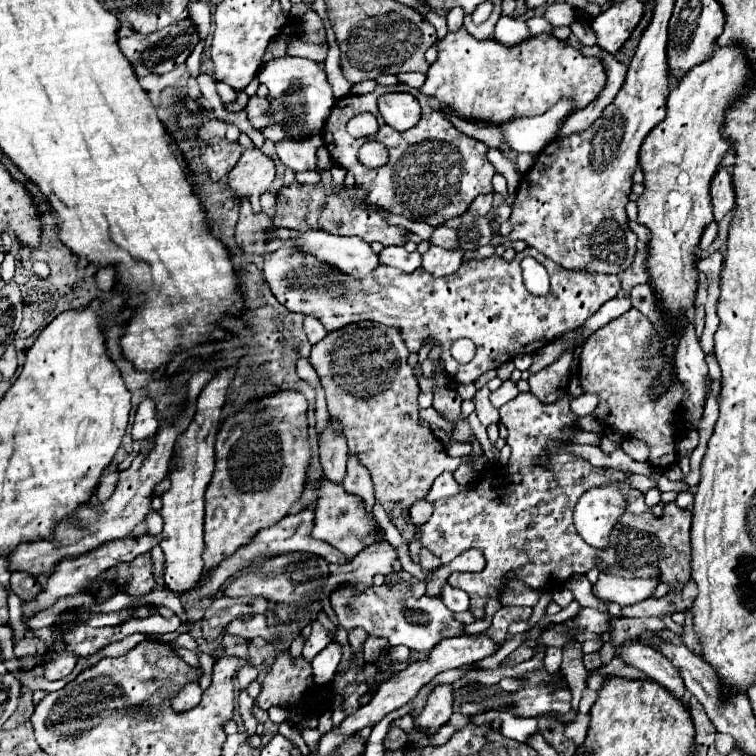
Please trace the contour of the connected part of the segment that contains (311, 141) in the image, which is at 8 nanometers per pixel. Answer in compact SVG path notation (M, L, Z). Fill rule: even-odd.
M314 132L310 138L284 138L276 144L276 154L282 160L286 168L292 168L294 172L300 170L314 170L316 168L316 150L322 146L320 132Z

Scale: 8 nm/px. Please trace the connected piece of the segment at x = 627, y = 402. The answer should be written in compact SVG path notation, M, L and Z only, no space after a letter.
M630 308L626 314L614 318L612 322L608 322L604 328L600 328L598 332L594 332L586 344L582 346L580 352L580 382L584 392L594 392L600 398L598 408L594 410L592 416L596 416L600 422L608 424L608 428L620 430L624 436L628 432L630 438L638 438L648 442L650 446L650 466L660 468L660 470L668 470L674 462L676 462L676 416L680 410L680 400L682 400L682 384L678 382L678 378L672 380L670 388L658 398L652 400L648 394L648 388L656 382L656 376L662 370L662 358L658 356L658 336L656 336L656 328L654 324L638 310Z

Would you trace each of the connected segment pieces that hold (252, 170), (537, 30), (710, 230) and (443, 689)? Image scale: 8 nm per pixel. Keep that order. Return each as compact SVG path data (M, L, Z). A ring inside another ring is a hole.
M258 148L246 150L234 170L228 174L228 186L238 198L250 198L254 210L260 210L260 194L274 182L274 160Z
M536 16L536 18L530 18L526 24L530 26L530 32L532 32L534 36L538 36L538 34L542 34L542 32L550 32L550 28L552 28L544 18L538 18L538 16Z
M712 222L712 224L704 230L704 234L702 234L702 240L700 240L700 250L706 250L706 248L714 242L716 234L718 234L718 224L716 224L716 222Z
M440 684L428 696L426 706L414 716L414 724L420 726L424 734L436 734L452 716L452 688L450 684Z

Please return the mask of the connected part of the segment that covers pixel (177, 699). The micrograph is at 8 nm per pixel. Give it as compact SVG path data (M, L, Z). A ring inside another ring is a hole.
M190 680L176 692L170 706L174 712L188 712L200 704L200 698L202 698L202 688L198 680Z

